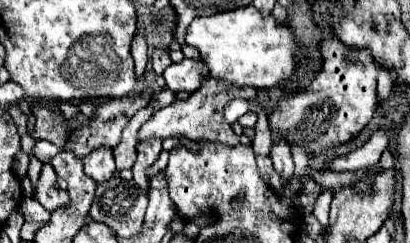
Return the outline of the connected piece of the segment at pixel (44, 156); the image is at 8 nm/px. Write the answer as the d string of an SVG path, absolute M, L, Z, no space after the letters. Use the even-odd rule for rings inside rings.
M37 141L37 145L33 147L33 155L35 155L41 163L49 163L57 153L59 153L59 149L57 149L57 145L53 145L51 141Z

